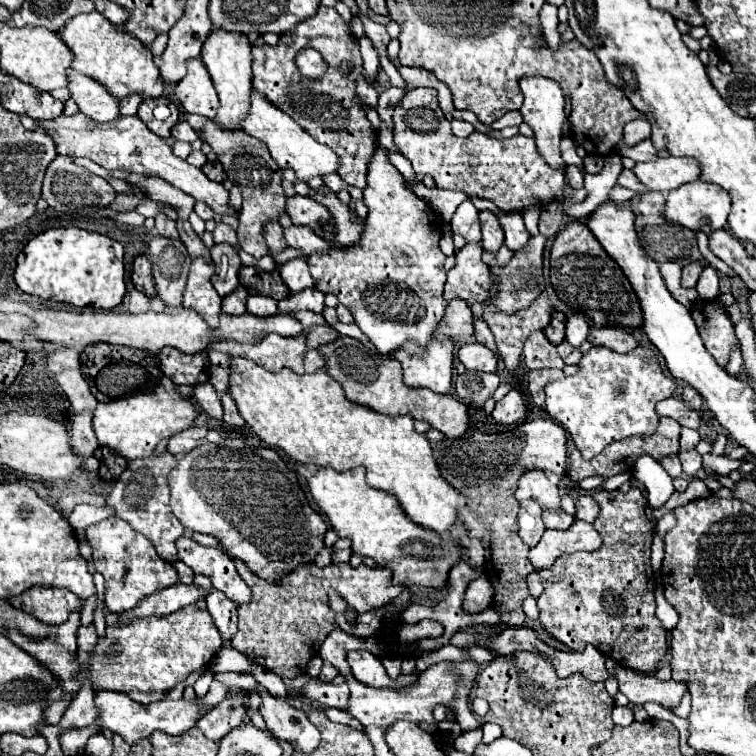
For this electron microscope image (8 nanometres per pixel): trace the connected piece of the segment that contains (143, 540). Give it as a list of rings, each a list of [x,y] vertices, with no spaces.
[[[118,516],[106,518],[98,524],[88,526],[86,536],[94,550],[94,566],[106,580],[104,600],[106,600],[108,610],[112,612],[132,610],[146,596],[180,582],[176,568],[170,562],[164,562],[158,558],[152,542],[140,532],[136,532],[132,526],[128,526],[128,522],[124,522]]]

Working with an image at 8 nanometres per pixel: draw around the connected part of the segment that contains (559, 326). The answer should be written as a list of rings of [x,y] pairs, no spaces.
[[[554,312],[550,324],[544,328],[544,334],[552,344],[560,344],[564,340],[564,324],[566,324],[566,316],[562,312]]]

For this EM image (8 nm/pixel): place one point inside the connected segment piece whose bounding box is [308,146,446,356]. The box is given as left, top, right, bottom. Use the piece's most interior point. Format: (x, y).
(392, 283)

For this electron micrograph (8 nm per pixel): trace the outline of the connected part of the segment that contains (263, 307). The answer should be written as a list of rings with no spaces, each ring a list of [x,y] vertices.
[[[250,296],[246,308],[254,316],[272,316],[272,314],[278,312],[276,300],[270,298],[270,296]]]

